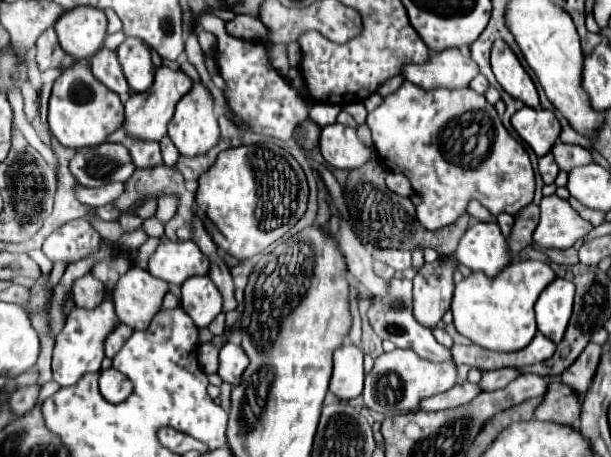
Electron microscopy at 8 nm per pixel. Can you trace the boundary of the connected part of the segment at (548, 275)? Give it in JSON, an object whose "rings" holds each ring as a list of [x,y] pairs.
{"rings":[[[512,261],[496,277],[470,273],[456,285],[452,297],[456,331],[484,349],[520,351],[536,335],[534,303],[554,277],[552,267],[542,261]]]}

